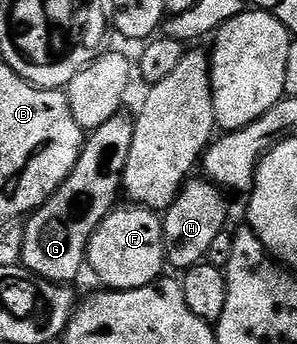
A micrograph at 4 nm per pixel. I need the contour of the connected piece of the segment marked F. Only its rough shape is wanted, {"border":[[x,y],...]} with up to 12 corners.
{"border":[[116,207],[85,261],[107,290],[137,290],[164,275],[163,221]]}

